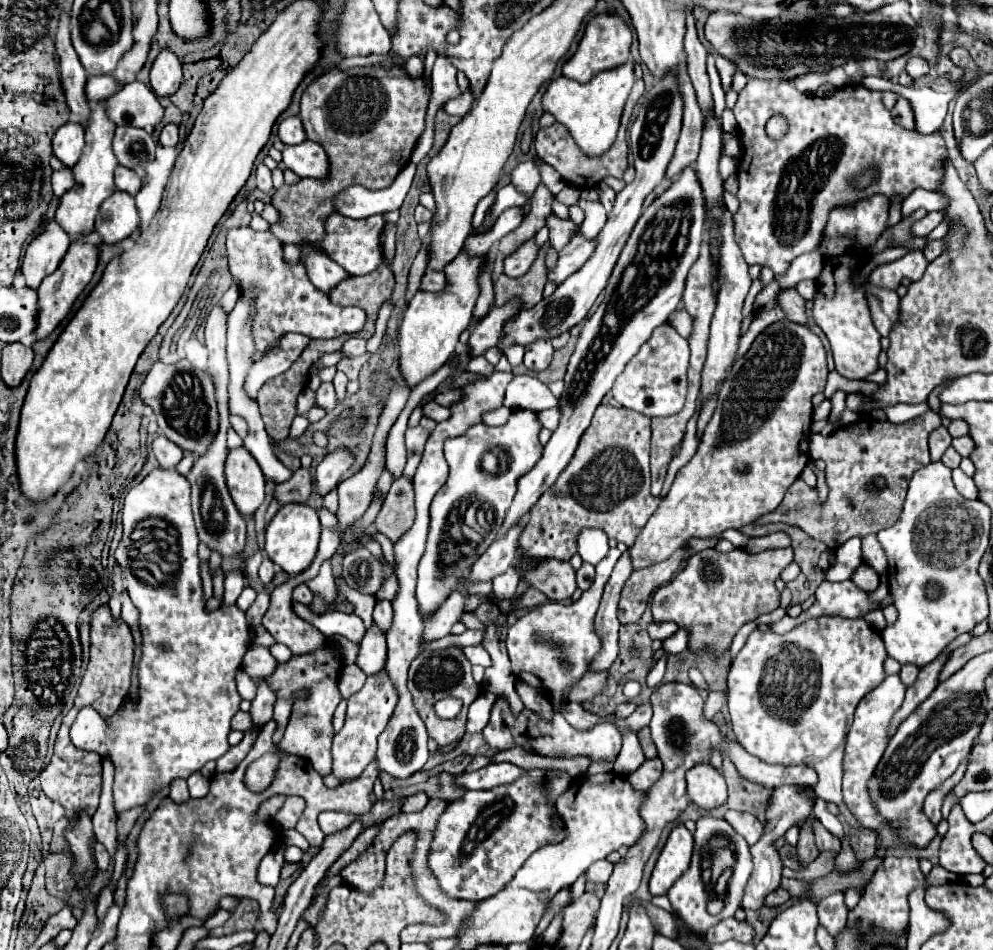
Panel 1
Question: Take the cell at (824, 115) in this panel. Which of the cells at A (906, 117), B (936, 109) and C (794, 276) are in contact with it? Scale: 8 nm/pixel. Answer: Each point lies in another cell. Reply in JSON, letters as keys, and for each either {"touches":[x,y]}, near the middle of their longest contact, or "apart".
{"A":{"touches":[898,124]},"B":{"touches":[870,88]},"C":{"touches":[792,260]}}

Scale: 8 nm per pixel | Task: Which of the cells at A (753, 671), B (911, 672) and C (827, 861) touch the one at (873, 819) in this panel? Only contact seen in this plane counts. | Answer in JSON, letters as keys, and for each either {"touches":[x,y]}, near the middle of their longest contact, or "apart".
{"A":{"touches":[843,754]},"B":{"touches":[901,681]},"C":"apart"}

